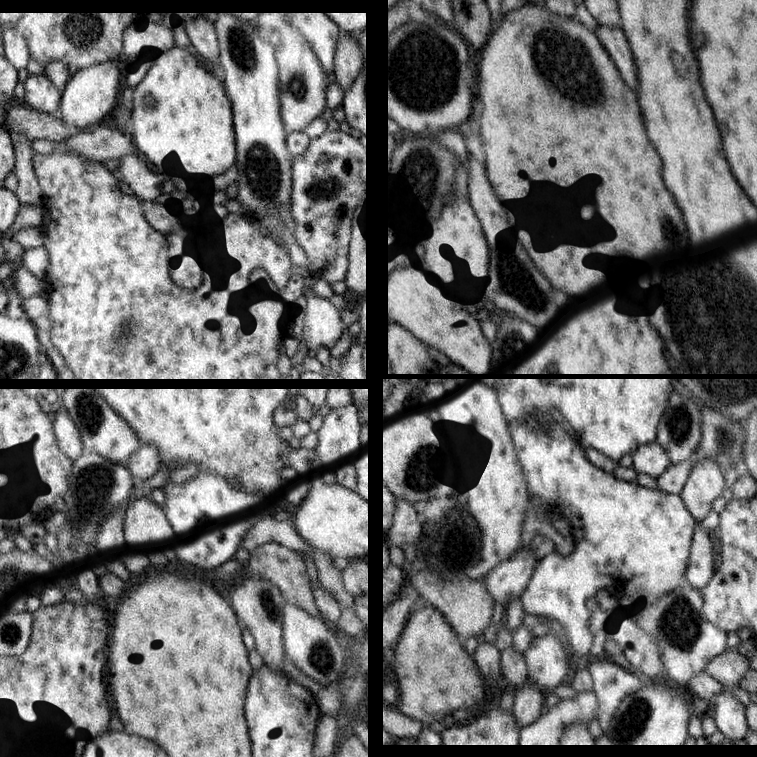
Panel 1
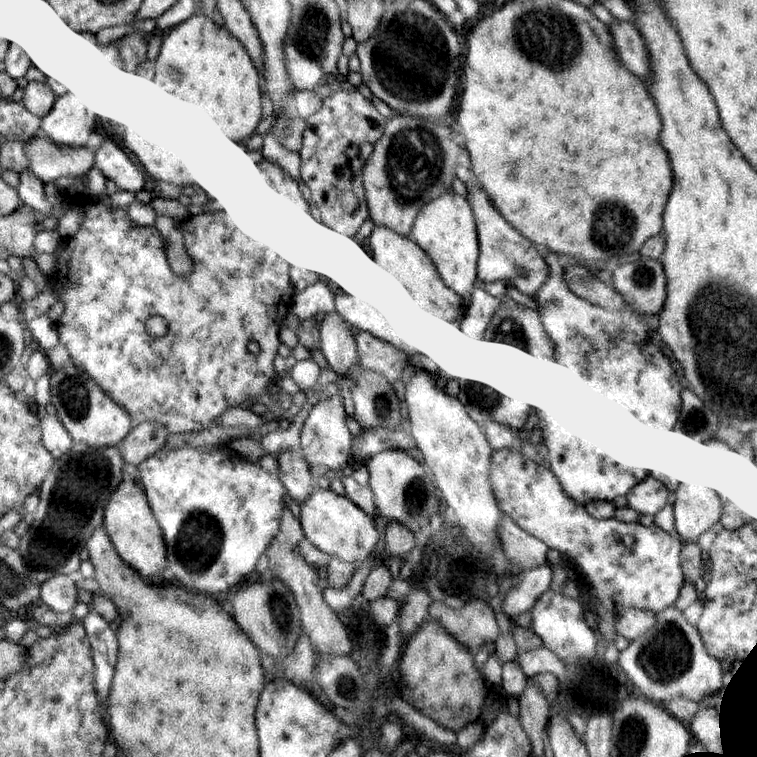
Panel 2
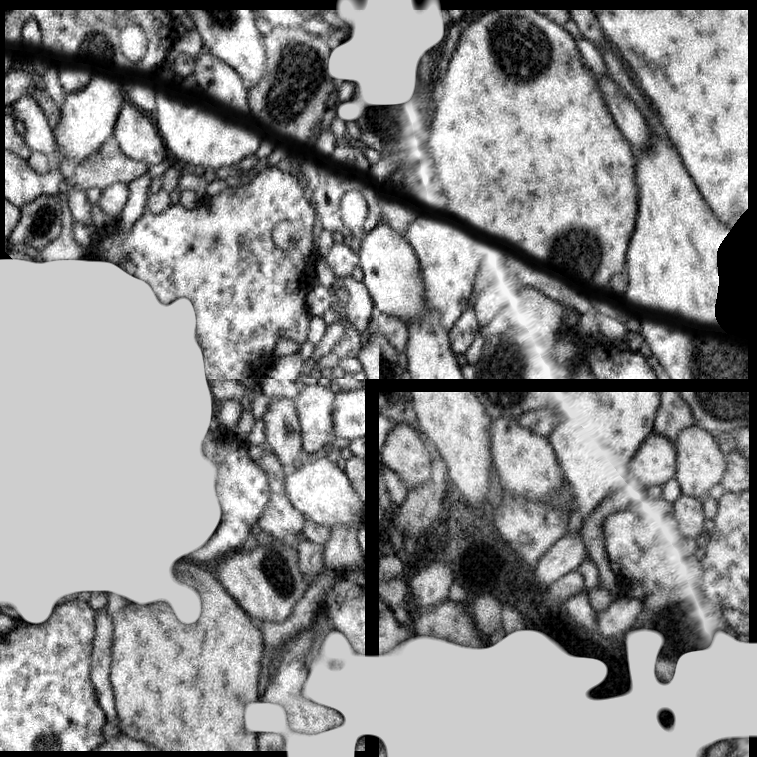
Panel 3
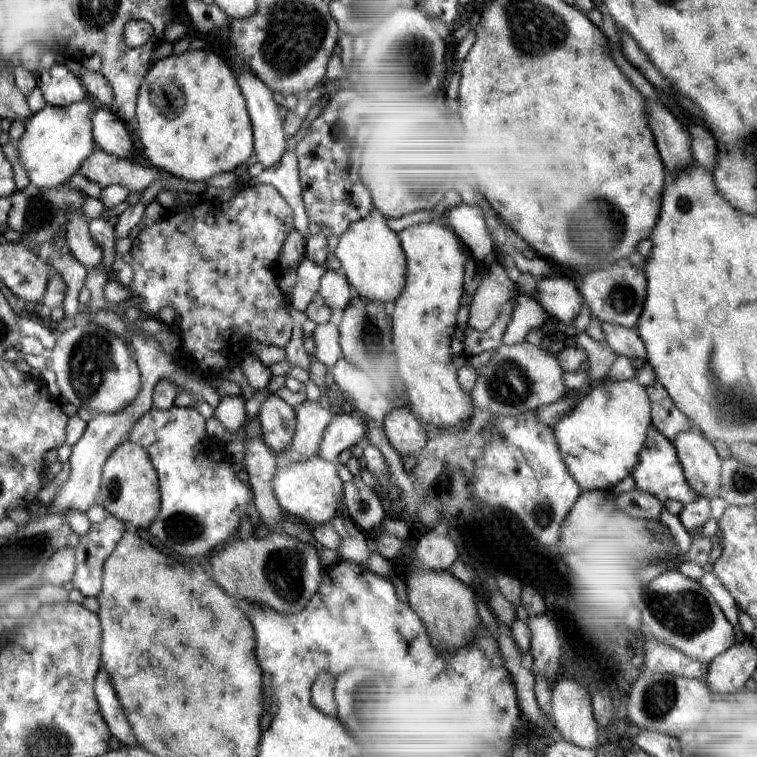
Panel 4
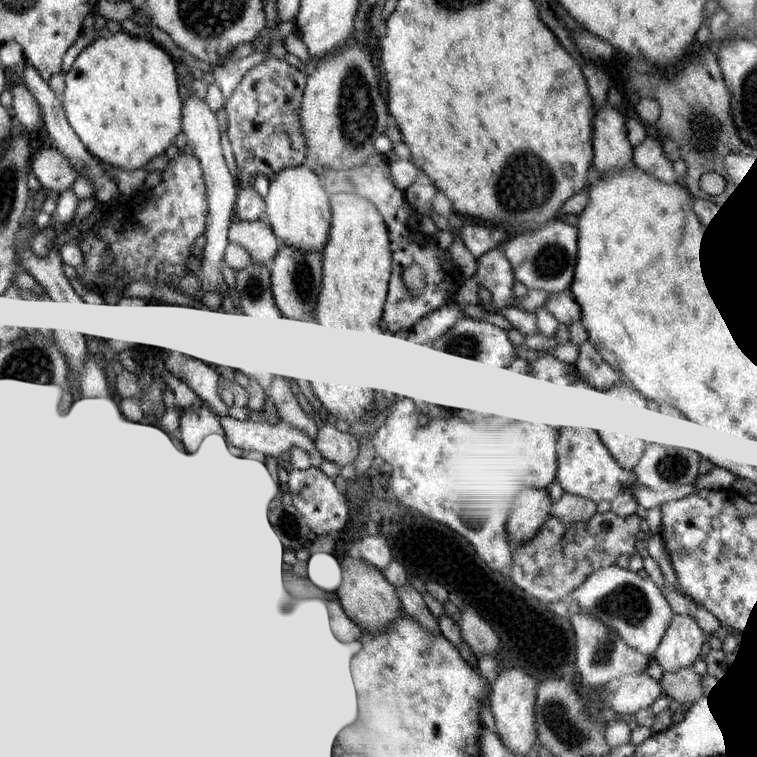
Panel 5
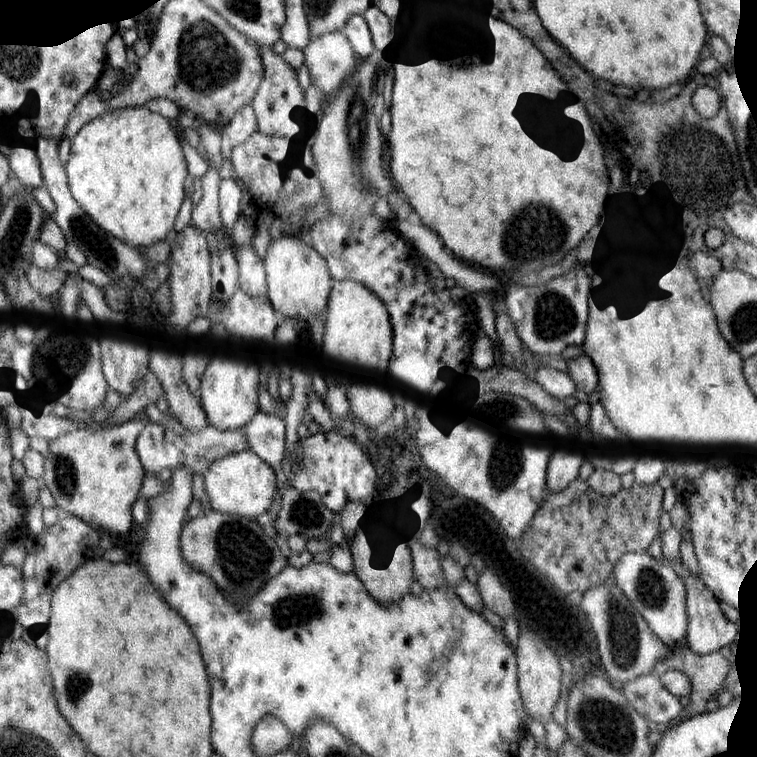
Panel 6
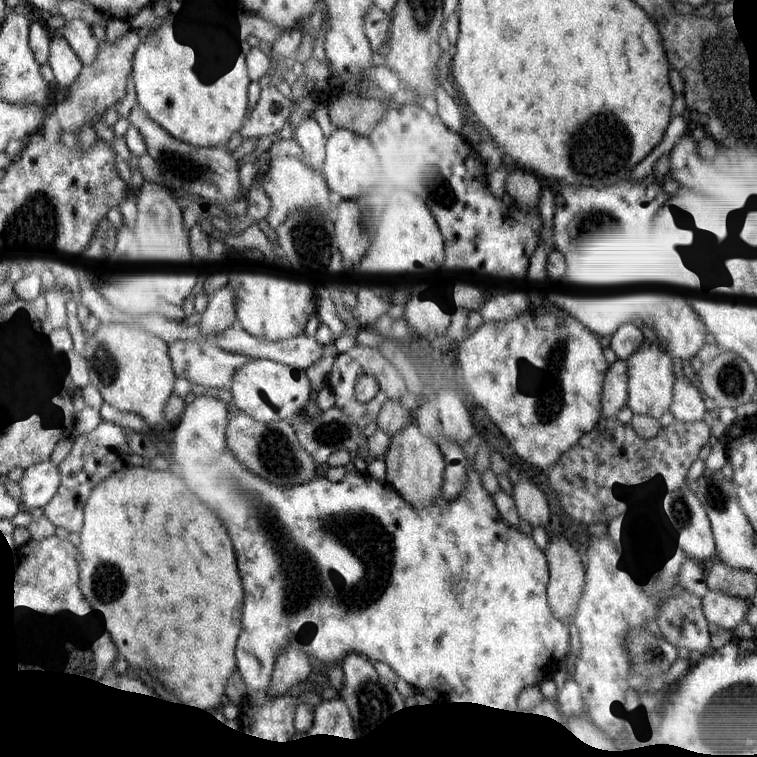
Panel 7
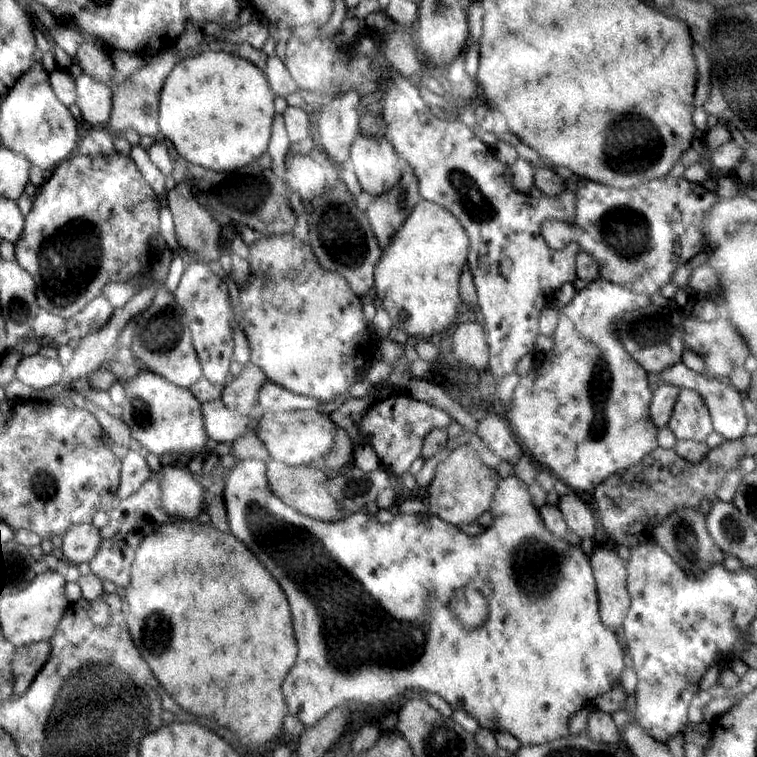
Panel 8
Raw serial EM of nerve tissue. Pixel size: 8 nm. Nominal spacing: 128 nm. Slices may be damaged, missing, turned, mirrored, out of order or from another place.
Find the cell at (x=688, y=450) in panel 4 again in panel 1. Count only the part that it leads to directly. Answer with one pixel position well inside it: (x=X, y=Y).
(x=705, y=485)

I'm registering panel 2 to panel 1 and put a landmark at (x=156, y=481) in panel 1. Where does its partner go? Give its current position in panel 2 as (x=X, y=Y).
(x=147, y=474)

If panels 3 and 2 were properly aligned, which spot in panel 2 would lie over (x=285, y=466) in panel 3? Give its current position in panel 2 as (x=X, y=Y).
(x=284, y=484)

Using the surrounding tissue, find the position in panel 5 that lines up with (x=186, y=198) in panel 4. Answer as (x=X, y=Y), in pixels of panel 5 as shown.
(x=112, y=184)

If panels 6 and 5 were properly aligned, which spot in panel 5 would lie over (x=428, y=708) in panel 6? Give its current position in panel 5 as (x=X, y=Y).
(x=401, y=714)

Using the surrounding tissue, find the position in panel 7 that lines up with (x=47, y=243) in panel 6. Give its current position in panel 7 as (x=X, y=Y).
(x=107, y=134)

